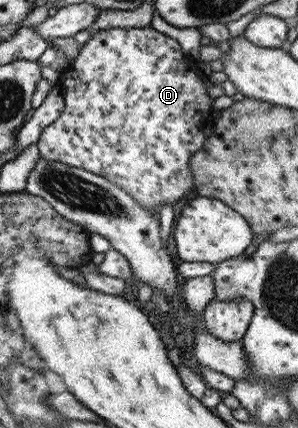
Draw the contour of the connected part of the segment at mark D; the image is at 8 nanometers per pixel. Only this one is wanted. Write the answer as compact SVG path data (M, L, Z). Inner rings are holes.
M150 25L142 28L107 28L93 32L91 37L79 47L78 54L69 64L69 67L60 73L60 78L56 84L60 87L60 96L62 96L64 107L60 116L40 133L36 143L39 156L50 162L57 160L62 164L104 176L105 179L124 189L132 200L136 200L136 204L140 204L144 210L148 210L152 214L158 215L160 206L164 204L182 200L192 190L193 180L188 168L188 161L192 153L200 149L205 142L201 131L202 126L212 120L214 97L208 94L206 86L202 84L202 79L205 78L204 74L200 72L200 69L194 65L191 59L180 51L180 48L181 46L176 40L156 31Z

